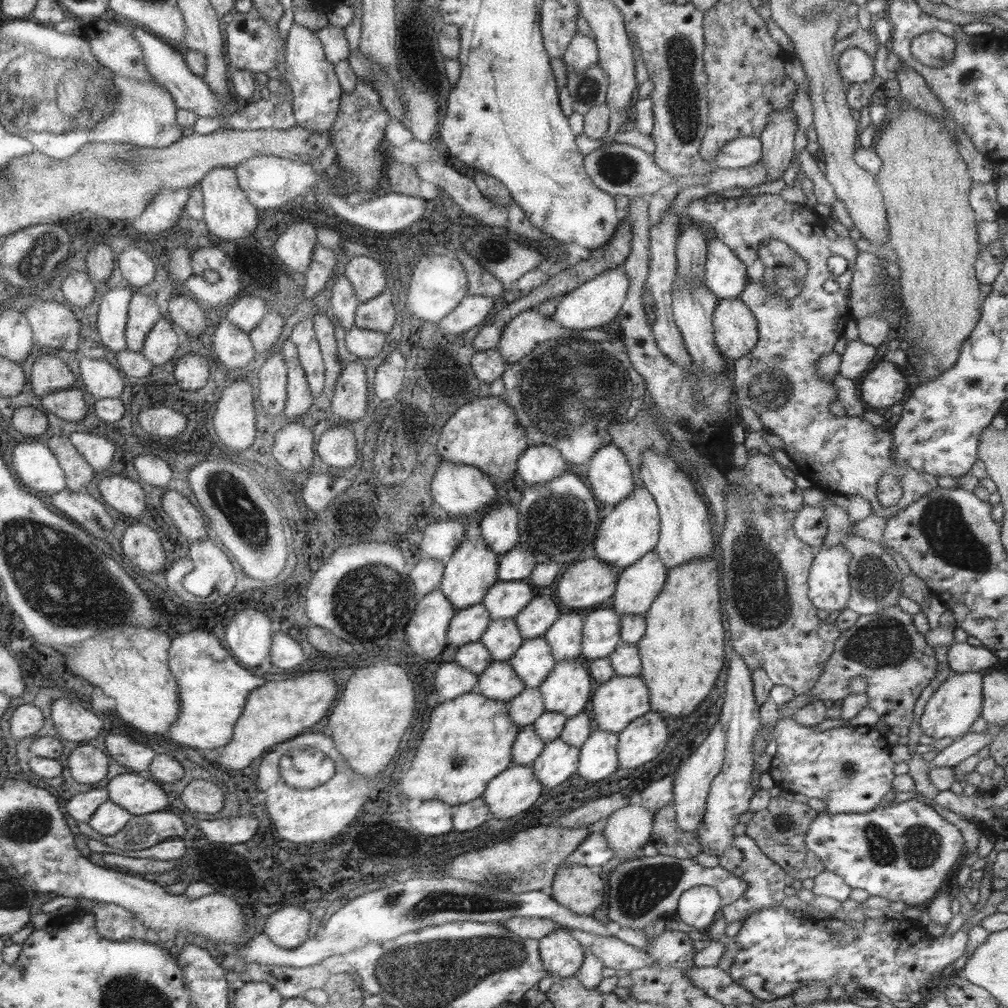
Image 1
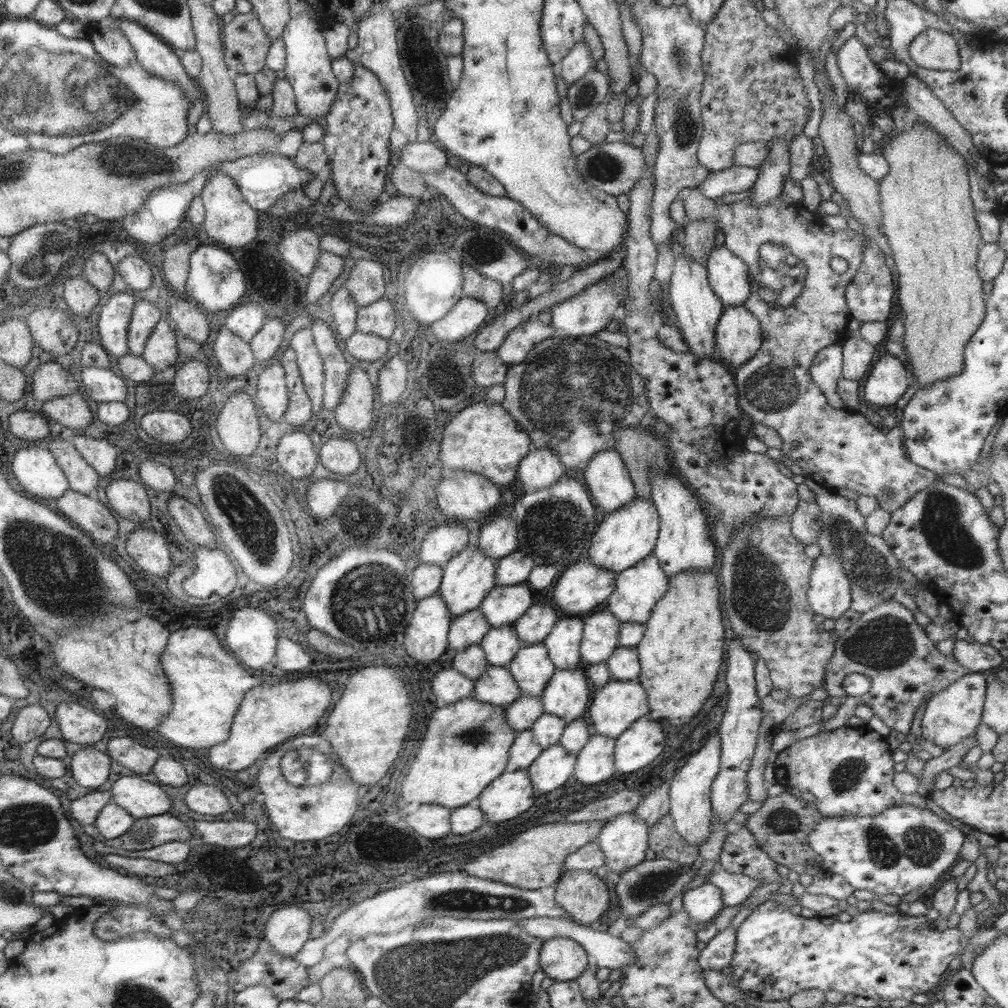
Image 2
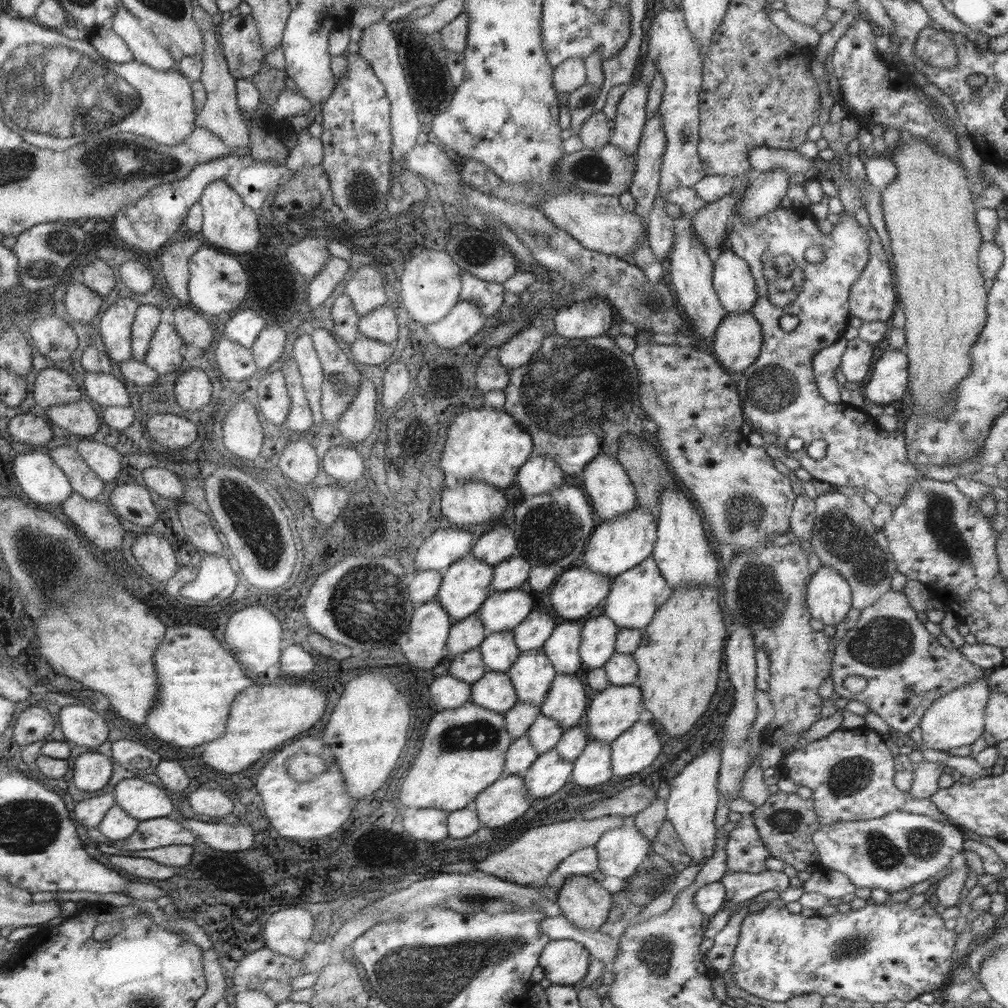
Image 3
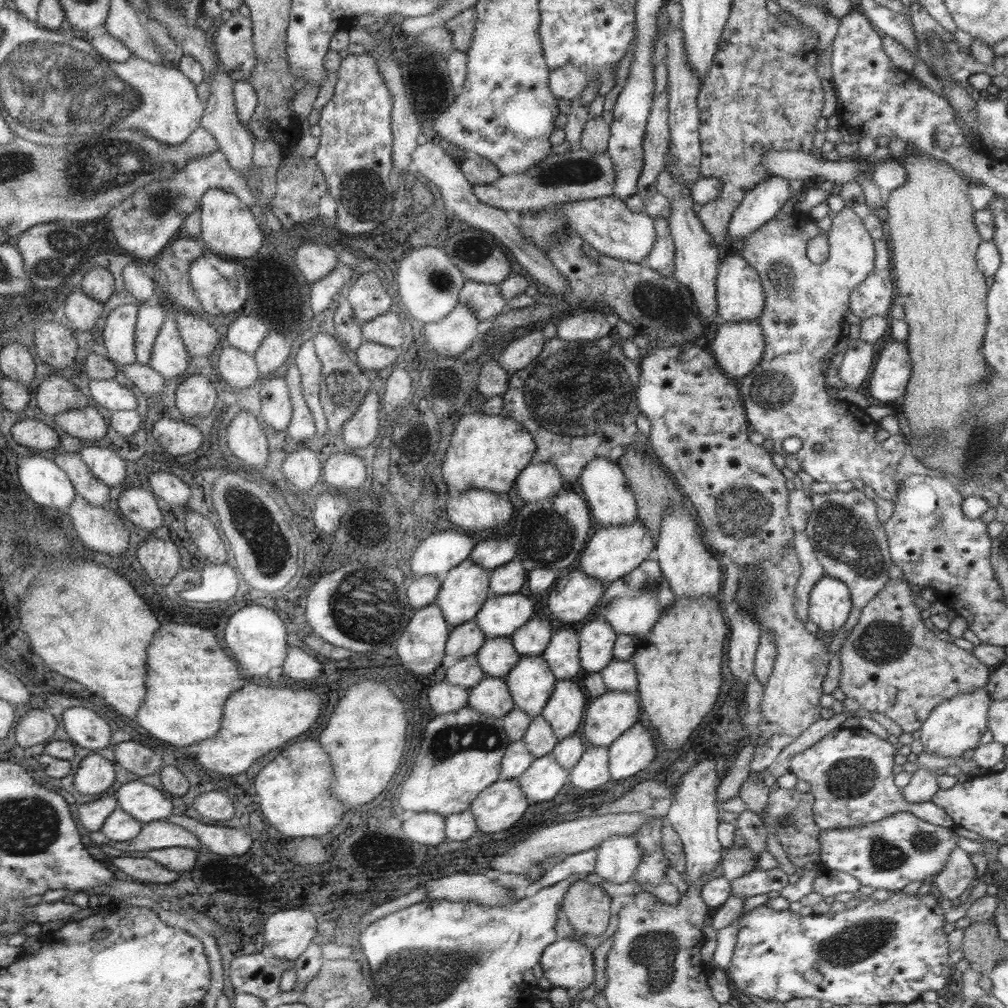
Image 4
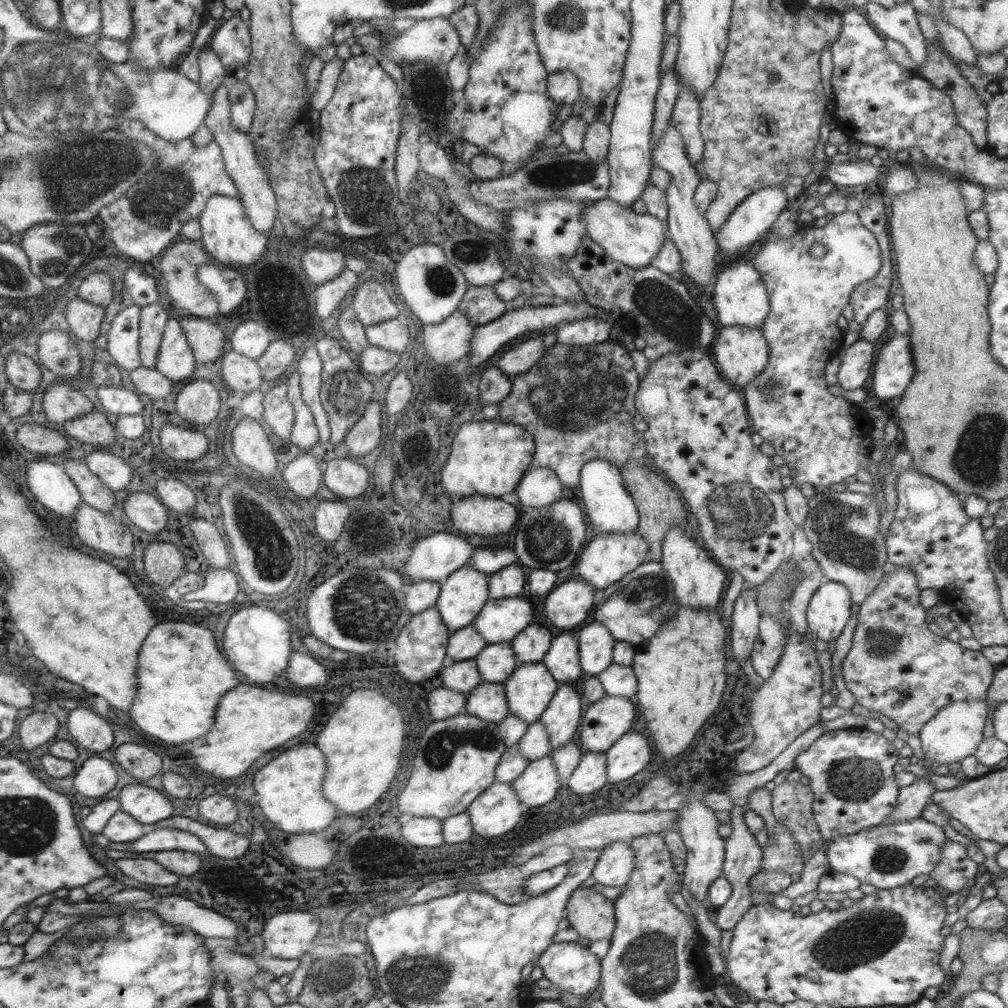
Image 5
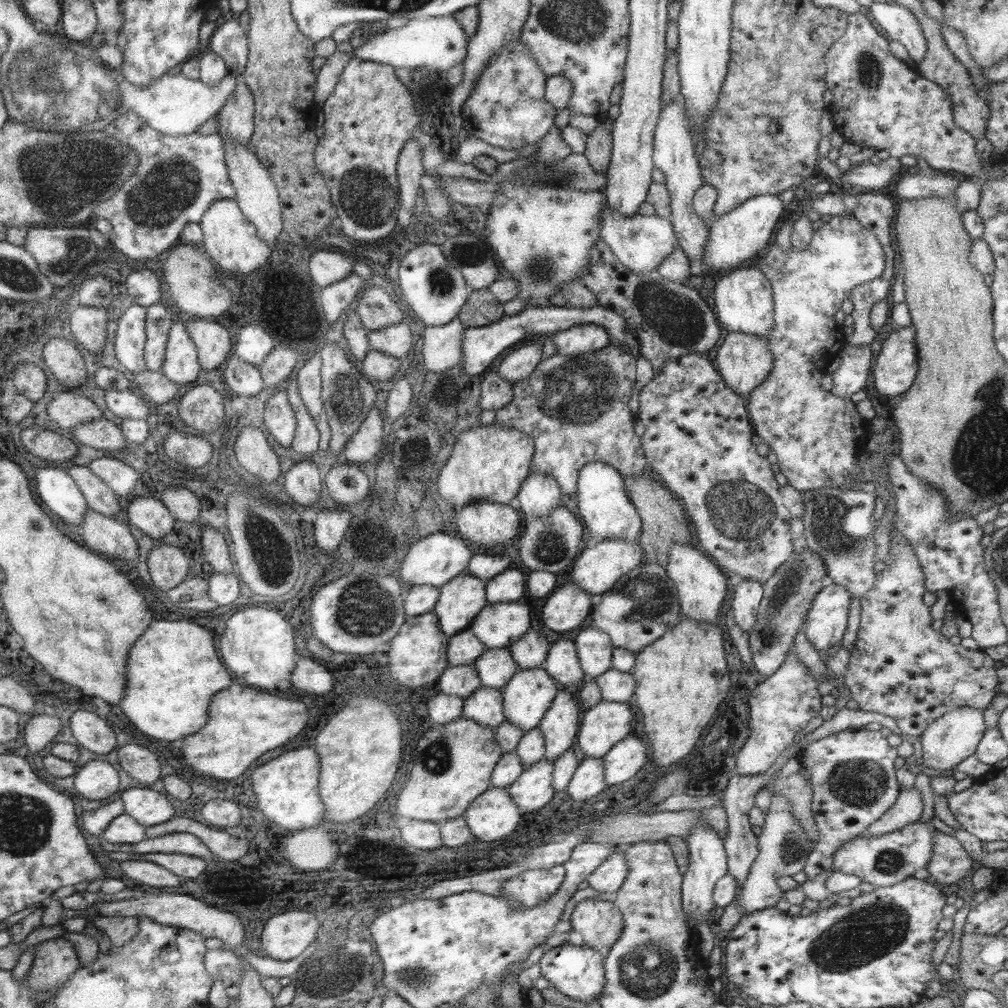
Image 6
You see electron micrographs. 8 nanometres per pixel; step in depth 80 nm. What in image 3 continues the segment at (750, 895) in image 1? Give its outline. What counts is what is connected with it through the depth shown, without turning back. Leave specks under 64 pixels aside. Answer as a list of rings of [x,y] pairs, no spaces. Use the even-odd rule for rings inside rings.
[[[743,814],[721,844],[725,849],[727,872],[765,872],[765,860],[770,854],[760,841],[750,814]]]

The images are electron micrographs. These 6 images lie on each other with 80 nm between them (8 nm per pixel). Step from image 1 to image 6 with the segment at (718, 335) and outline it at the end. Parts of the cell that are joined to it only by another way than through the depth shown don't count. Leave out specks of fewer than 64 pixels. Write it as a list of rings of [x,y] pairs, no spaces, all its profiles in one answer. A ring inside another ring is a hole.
[[[728,331],[715,352],[715,362],[715,368],[727,388],[746,400],[753,387],[768,375],[773,364],[773,355],[765,337]]]

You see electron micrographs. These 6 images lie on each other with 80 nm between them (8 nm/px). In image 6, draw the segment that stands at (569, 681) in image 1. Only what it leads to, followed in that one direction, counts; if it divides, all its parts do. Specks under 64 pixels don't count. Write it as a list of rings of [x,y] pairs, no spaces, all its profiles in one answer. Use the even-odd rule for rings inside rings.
[[[560,687],[538,724],[543,738],[543,759],[552,762],[573,747],[582,711],[573,696]]]

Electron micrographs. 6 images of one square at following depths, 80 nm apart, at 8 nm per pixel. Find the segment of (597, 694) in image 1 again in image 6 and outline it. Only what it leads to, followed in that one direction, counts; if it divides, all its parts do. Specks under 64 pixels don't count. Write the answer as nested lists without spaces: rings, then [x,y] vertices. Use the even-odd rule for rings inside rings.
[[[601,699],[582,711],[577,731],[576,749],[585,758],[602,758],[613,744],[617,744],[631,730],[633,711],[627,702]]]

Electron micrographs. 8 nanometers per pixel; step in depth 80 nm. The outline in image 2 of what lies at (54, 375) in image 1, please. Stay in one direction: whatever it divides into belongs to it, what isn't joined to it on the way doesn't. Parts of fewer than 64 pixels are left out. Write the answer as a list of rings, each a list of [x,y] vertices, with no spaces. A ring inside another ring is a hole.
[[[46,361],[35,367],[31,390],[33,397],[42,402],[51,397],[78,392],[73,375],[58,361]]]

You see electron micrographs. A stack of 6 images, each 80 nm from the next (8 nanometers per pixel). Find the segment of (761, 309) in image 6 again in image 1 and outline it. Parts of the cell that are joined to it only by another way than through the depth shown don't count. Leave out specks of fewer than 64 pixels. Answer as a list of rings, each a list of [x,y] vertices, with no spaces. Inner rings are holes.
[[[708,235],[704,286],[717,298],[738,298],[747,280],[746,267],[733,251],[715,236]]]

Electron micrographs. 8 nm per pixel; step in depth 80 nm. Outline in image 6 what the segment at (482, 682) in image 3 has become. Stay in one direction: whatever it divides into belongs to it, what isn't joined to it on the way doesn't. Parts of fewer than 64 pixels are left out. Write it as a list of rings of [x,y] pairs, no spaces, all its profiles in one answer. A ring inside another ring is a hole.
[[[480,685],[464,699],[462,716],[494,729],[505,721],[502,700],[502,689]]]

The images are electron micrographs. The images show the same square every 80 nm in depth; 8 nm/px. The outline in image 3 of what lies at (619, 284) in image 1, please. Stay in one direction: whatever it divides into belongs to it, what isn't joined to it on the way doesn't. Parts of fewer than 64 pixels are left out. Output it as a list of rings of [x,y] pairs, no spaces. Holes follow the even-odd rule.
[[[588,297],[586,300],[573,301],[569,306],[559,306],[553,316],[553,334],[562,336],[570,342],[583,340],[589,337],[598,337],[606,334],[612,318],[616,317],[612,302],[605,297]]]

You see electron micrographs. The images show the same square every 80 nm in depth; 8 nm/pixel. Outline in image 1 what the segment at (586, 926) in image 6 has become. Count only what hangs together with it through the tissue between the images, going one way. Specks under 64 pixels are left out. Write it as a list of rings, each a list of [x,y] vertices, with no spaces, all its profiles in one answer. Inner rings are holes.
[[[564,862],[554,872],[550,897],[579,916],[591,916],[603,904],[605,883],[598,871],[585,865]]]

